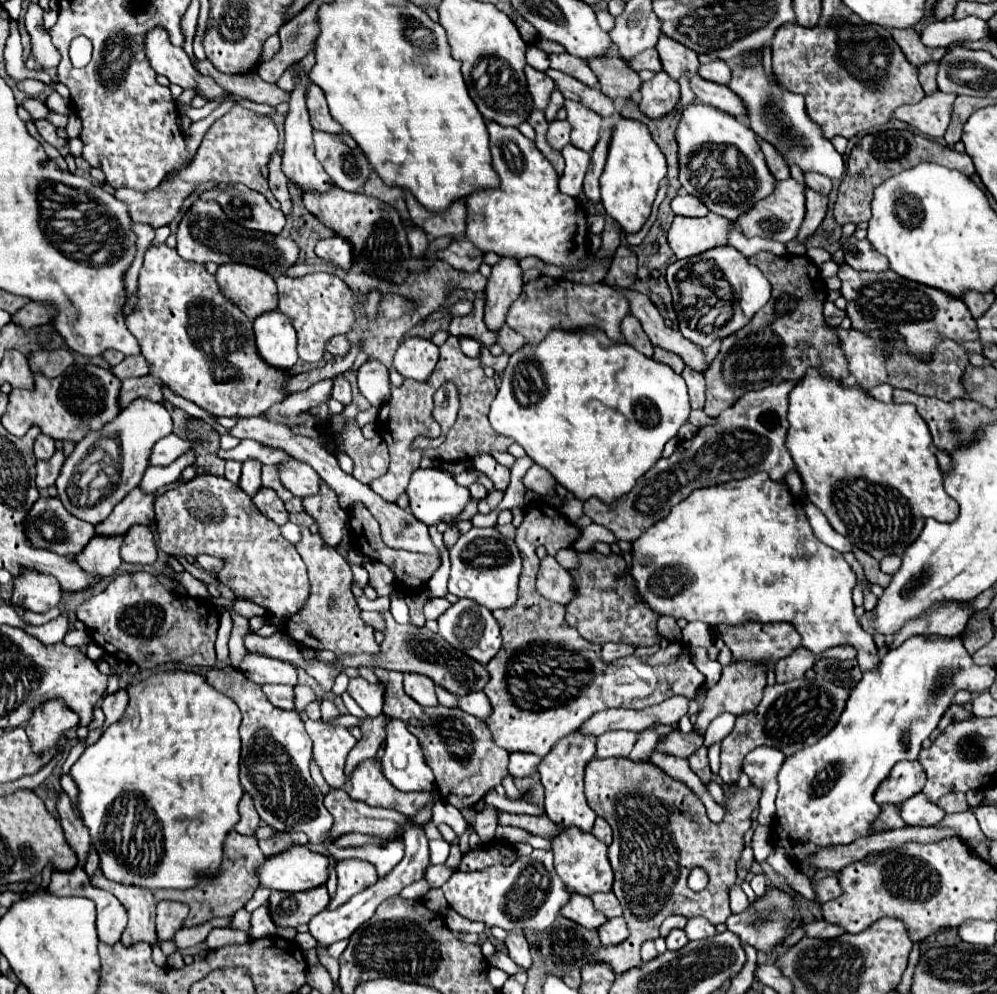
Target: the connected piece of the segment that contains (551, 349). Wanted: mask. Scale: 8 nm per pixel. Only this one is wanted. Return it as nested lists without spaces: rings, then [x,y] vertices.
[[[592,329],[578,333],[550,331],[550,337],[540,345],[524,345],[522,351],[510,357],[502,373],[502,385],[490,407],[492,427],[522,445],[526,455],[550,471],[564,489],[580,501],[596,497],[606,505],[626,495],[656,465],[664,445],[678,435],[688,415],[688,391],[678,373],[644,357],[630,345],[612,343],[602,331]]]

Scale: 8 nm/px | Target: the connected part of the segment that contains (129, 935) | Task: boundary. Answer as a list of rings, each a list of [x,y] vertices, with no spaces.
[[[96,871],[92,885],[104,891],[110,891],[128,913],[128,927],[122,935],[122,943],[126,947],[134,943],[158,945],[154,915],[156,915],[156,899],[152,891],[142,891],[142,887],[122,887],[120,883],[110,883],[102,879],[102,873]]]

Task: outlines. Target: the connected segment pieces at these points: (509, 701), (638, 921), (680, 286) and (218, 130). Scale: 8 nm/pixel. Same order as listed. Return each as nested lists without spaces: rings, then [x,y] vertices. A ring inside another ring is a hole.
[[[544,501],[528,503],[526,517],[514,539],[522,555],[518,607],[492,613],[504,641],[500,653],[486,667],[490,681],[484,687],[494,707],[494,715],[486,719],[486,725],[492,731],[494,743],[506,751],[524,751],[544,757],[558,739],[574,733],[596,711],[608,707],[644,709],[674,695],[694,697],[696,689],[704,685],[704,675],[692,665],[690,649],[682,641],[672,641],[656,655],[628,655],[612,663],[602,661],[602,645],[586,641],[564,621],[566,607],[544,599],[536,591],[536,547],[564,543],[564,549],[568,549],[578,537],[580,529],[556,509]]]
[[[594,757],[586,763],[584,769],[584,787],[586,801],[596,815],[606,819],[606,823],[614,831],[614,841],[608,847],[610,863],[614,869],[614,895],[624,907],[624,919],[630,929],[630,937],[626,943],[618,947],[598,947],[592,961],[606,961],[612,965],[616,975],[622,975],[640,965],[640,947],[644,941],[654,941],[658,937],[658,929],[662,921],[670,915],[690,917],[706,917],[712,925],[724,923],[732,911],[728,905],[728,889],[736,883],[736,863],[744,849],[744,835],[750,829],[750,815],[758,809],[760,789],[750,785],[748,789],[726,787],[726,817],[722,823],[712,823],[706,815],[706,807],[702,801],[682,783],[668,777],[664,771],[654,767],[648,761],[632,761],[630,757]],[[694,867],[700,867],[708,873],[708,885],[702,891],[692,891],[686,881]]]
[[[730,245],[714,247],[710,251],[704,251],[702,255],[696,255],[694,259],[674,261],[666,271],[666,281],[668,281],[668,287],[672,291],[674,311],[678,315],[680,333],[684,335],[684,339],[688,339],[688,341],[692,341],[692,343],[696,343],[700,347],[708,347],[714,339],[724,339],[724,337],[736,333],[738,329],[742,329],[744,325],[748,325],[750,319],[754,317],[754,313],[768,303],[770,291],[772,291],[770,281],[762,275],[762,271],[758,267],[750,265],[748,259],[744,255],[740,255]],[[710,295],[722,299],[724,303],[730,303],[732,305],[732,317],[722,327],[716,327],[712,333],[704,333],[698,325],[688,323],[686,311],[690,307],[696,309],[696,303],[700,299],[710,297]]]
[[[234,105],[224,117],[216,119],[212,127],[206,131],[200,147],[196,149],[194,161],[168,177],[164,185],[158,185],[152,191],[136,191],[136,189],[118,189],[116,197],[122,199],[130,207],[130,217],[134,223],[148,223],[154,229],[168,225],[176,213],[180,211],[184,199],[196,191],[200,183],[216,181],[216,183],[242,183],[258,193],[262,193],[274,209],[280,209],[280,203],[268,189],[268,161],[272,151],[278,145],[278,131],[270,117],[262,117],[256,111],[250,111],[242,105]]]

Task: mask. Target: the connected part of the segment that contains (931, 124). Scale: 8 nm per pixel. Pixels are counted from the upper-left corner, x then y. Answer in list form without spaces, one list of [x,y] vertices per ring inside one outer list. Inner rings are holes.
[[[936,91],[934,95],[928,95],[914,105],[898,107],[898,111],[894,111],[894,117],[916,127],[932,139],[940,139],[948,129],[954,99],[956,95]]]

